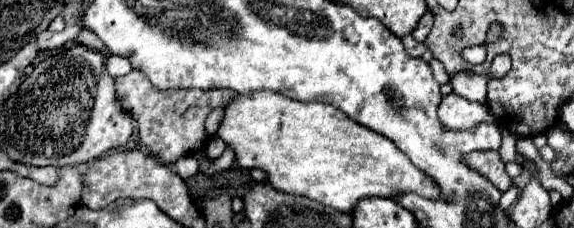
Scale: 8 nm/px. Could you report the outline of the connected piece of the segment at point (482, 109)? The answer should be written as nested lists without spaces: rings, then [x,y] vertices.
[[[454,93],[442,97],[442,103],[438,107],[438,117],[440,117],[442,125],[450,127],[450,131],[466,131],[482,121],[486,121],[486,123],[496,121],[494,115],[490,115],[486,105],[462,99]]]

